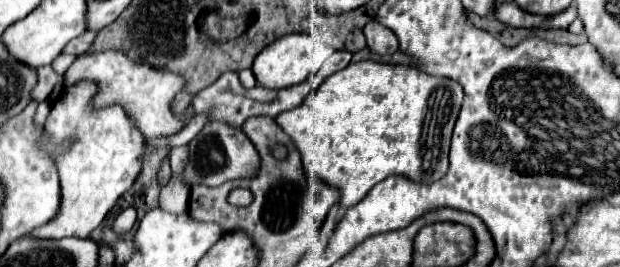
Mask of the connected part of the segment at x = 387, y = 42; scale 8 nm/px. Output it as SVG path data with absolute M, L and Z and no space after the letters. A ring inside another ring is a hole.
M369 21L363 29L365 39L367 39L367 47L379 55L385 53L395 53L399 49L399 41L395 37L395 33L391 33L391 29L379 25L377 21Z

